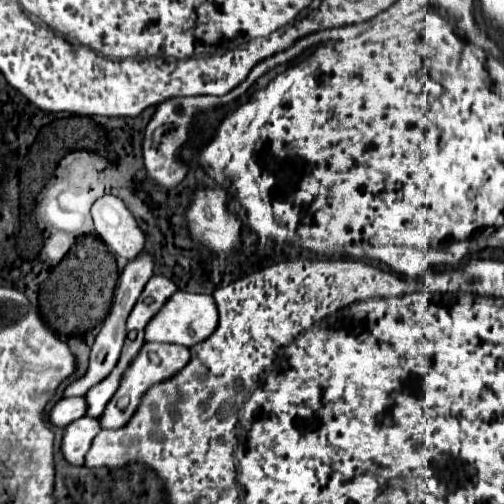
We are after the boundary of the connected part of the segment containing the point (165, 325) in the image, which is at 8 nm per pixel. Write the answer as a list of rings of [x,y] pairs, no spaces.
[[[178,290],[164,302],[158,314],[150,320],[144,338],[150,342],[172,342],[190,348],[202,342],[202,338],[208,338],[214,332],[216,324],[218,324],[218,310],[210,294],[192,294],[192,292]]]

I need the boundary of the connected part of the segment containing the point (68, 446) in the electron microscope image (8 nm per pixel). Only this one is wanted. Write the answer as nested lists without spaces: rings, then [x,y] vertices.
[[[82,416],[74,422],[70,422],[64,428],[64,436],[62,436],[64,458],[74,466],[82,466],[86,450],[90,448],[90,442],[92,442],[94,434],[98,434],[98,430],[100,430],[100,426],[98,426],[96,418]]]

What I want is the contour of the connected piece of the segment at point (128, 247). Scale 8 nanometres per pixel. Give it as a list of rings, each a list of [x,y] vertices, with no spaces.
[[[104,194],[94,202],[92,218],[96,220],[98,234],[110,250],[118,250],[118,256],[134,260],[144,250],[144,232],[138,228],[134,216],[128,212],[118,196]]]

